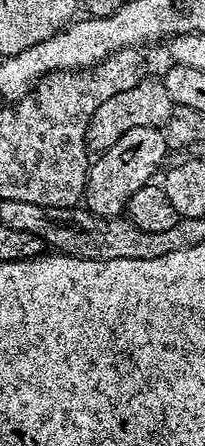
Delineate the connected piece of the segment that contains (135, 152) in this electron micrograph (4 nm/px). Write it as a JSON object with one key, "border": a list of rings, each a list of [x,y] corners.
{"border":[[[135,127],[122,135],[105,153],[100,154],[89,166],[89,177],[85,180],[83,205],[95,217],[119,217],[125,205],[139,191],[139,187],[150,184],[157,168],[165,161],[171,150],[171,142],[161,129]]]}

